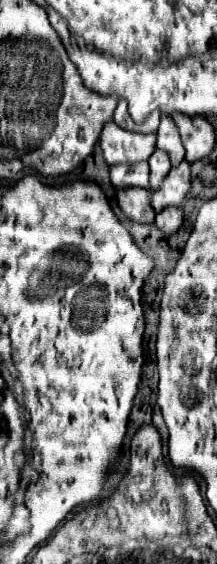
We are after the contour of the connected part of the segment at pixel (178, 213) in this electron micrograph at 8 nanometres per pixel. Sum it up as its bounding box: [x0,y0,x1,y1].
[154,206,184,236]

